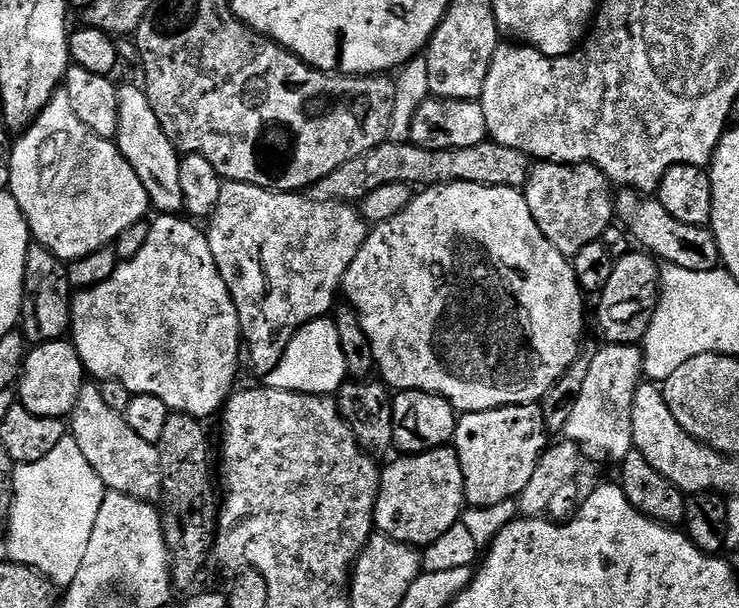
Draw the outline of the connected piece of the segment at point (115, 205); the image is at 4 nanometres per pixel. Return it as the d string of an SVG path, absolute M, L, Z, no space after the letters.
M57 90L52 99L23 129L20 141L12 144L10 158L10 182L7 191L18 202L22 214L28 223L31 239L35 243L46 246L59 260L75 262L85 260L90 254L103 252L119 236L123 237L132 228L137 227L140 219L150 212L150 197L146 186L138 178L138 174L126 162L126 158L112 140L104 140L94 134L74 114L74 106L70 106L70 94Z

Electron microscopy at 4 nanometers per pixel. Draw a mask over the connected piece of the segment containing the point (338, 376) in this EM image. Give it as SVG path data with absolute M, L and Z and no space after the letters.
M335 319L312 320L294 334L286 346L278 366L267 373L269 388L281 388L287 392L301 392L307 396L332 396L349 379L348 355L342 350L342 338L338 334Z

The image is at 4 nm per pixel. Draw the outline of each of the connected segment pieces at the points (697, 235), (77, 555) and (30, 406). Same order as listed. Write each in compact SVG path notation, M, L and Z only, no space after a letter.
M621 187L614 196L614 216L643 251L656 257L657 261L673 268L694 270L695 272L714 272L721 267L720 251L714 234L707 227L690 226L678 222L666 206L655 195L641 194L635 188Z
M61 438L49 448L52 449L41 460L36 460L33 464L15 465L12 473L12 506L8 509L6 527L10 543L28 544L24 548L24 556L29 561L24 560L29 565L37 564L36 568L40 570L48 568L46 576L49 581L67 586L74 580L78 566L85 557L86 546L89 545L90 534L93 533L94 522L97 521L106 489L94 466L86 462L86 454L82 454L76 440Z
M67 339L45 340L36 352L29 351L24 357L24 370L18 380L19 403L30 414L42 419L67 417L78 402L78 394L86 383L84 363L76 353L76 346Z

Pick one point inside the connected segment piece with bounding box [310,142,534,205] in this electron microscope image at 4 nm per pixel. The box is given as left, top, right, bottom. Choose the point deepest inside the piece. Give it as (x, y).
(490, 164)

